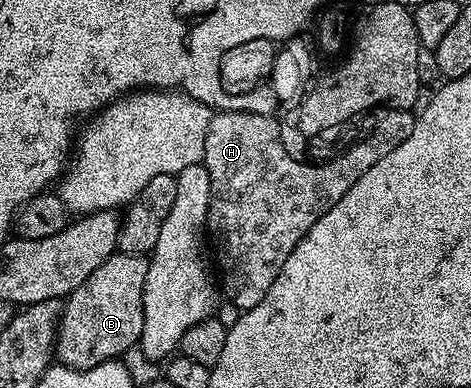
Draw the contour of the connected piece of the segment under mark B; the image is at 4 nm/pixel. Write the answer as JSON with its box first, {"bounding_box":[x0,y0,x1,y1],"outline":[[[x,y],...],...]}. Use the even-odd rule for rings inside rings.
{"bounding_box":[54,252,149,369],"outline":[[[115,252],[71,295],[66,298],[63,314],[59,317],[59,332],[55,335],[54,356],[71,369],[97,367],[103,361],[122,358],[127,349],[138,346],[143,330],[143,292],[145,275],[149,275],[149,260],[141,253]]]}

